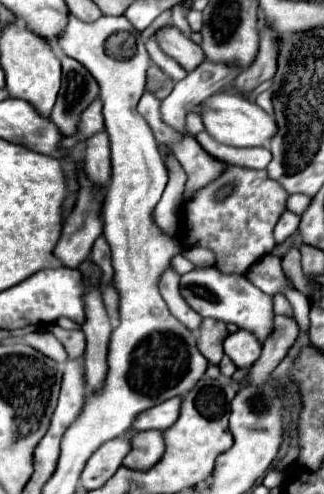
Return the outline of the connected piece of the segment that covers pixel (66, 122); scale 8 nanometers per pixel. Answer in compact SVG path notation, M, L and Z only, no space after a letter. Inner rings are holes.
M62 57L62 87L58 91L56 105L50 113L50 119L58 125L62 135L76 133L76 121L80 113L100 95L92 75L70 57Z

